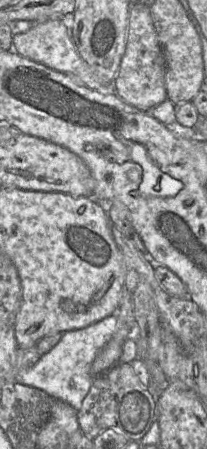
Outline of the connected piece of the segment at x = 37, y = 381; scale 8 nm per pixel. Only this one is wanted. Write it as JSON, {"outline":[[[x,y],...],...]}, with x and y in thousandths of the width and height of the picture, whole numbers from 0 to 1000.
{"outline":[[[541,702],[411,731],[304,742],[285,764],[203,791],[164,815],[92,829],[77,853],[188,864],[266,891],[309,893],[382,915],[459,842],[440,829],[444,811],[560,739],[565,722],[560,702]]]}

